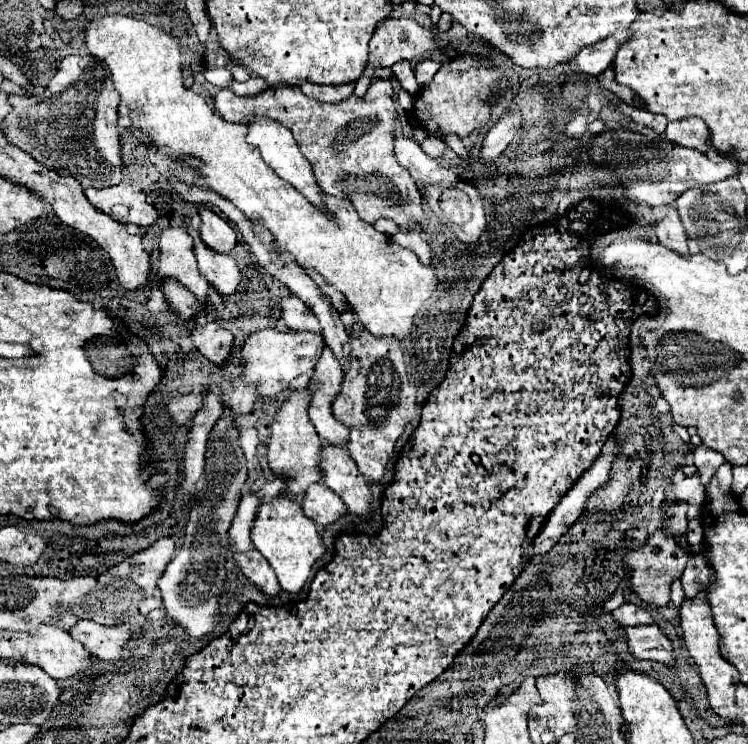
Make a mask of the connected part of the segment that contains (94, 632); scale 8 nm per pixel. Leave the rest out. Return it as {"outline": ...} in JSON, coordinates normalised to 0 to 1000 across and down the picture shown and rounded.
{"outline":[[[107,832],[102,843],[94,848],[94,853],[102,862],[107,862],[118,875],[123,875],[123,880],[150,894],[160,888],[163,870],[171,864],[174,851],[176,851],[176,843],[171,837],[160,843],[139,843],[120,832]]]}

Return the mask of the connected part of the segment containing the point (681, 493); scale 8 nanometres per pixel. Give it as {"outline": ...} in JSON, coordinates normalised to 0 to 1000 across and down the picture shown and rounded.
{"outline":[[[933,636],[925,638],[925,641],[909,641],[909,644],[904,644],[898,660],[901,660],[901,671],[904,671],[906,676],[909,676],[909,673],[912,673],[912,676],[920,676],[920,679],[941,676],[941,663],[944,663],[944,657],[941,657],[941,652],[936,649]]]}

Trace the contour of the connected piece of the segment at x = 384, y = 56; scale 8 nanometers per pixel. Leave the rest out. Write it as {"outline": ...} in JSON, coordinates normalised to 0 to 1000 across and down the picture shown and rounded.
{"outline":[[[527,23],[516,26],[513,31],[505,34],[503,44],[500,44],[497,52],[495,52],[495,82],[492,82],[492,90],[489,90],[487,101],[476,109],[473,128],[484,130],[484,128],[492,122],[495,109],[497,109],[497,101],[500,101],[503,93],[508,93],[508,90],[524,90],[527,85],[532,85],[532,82],[537,82],[537,79],[545,79],[545,82],[548,82],[548,79],[564,77],[564,74],[572,71],[572,69],[588,69],[588,71],[596,74],[596,77],[612,77],[612,69],[599,66],[599,63],[591,63],[591,60],[583,55],[583,44],[580,44],[578,39],[564,36],[561,31],[556,31],[556,28],[551,28],[551,26],[540,26],[540,23],[537,23],[537,26],[527,26]]]}

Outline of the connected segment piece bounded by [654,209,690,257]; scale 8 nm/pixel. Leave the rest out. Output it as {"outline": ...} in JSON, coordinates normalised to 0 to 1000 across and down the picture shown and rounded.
{"outline":[[[896,281],[893,289],[885,297],[880,297],[880,302],[874,305],[874,310],[877,310],[880,324],[890,335],[896,335],[896,337],[901,337],[901,340],[906,340],[912,345],[920,345],[922,343],[920,340],[920,327],[917,327],[920,319],[917,319],[914,302],[912,302],[904,281]]]}

